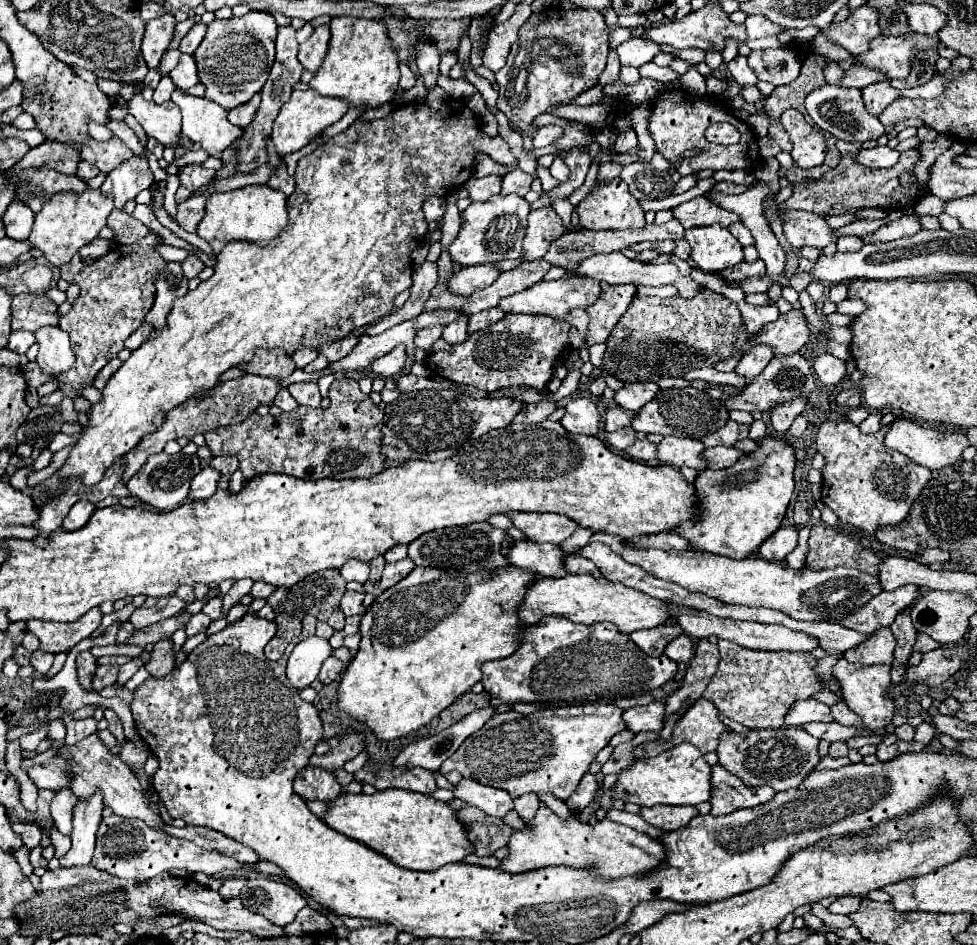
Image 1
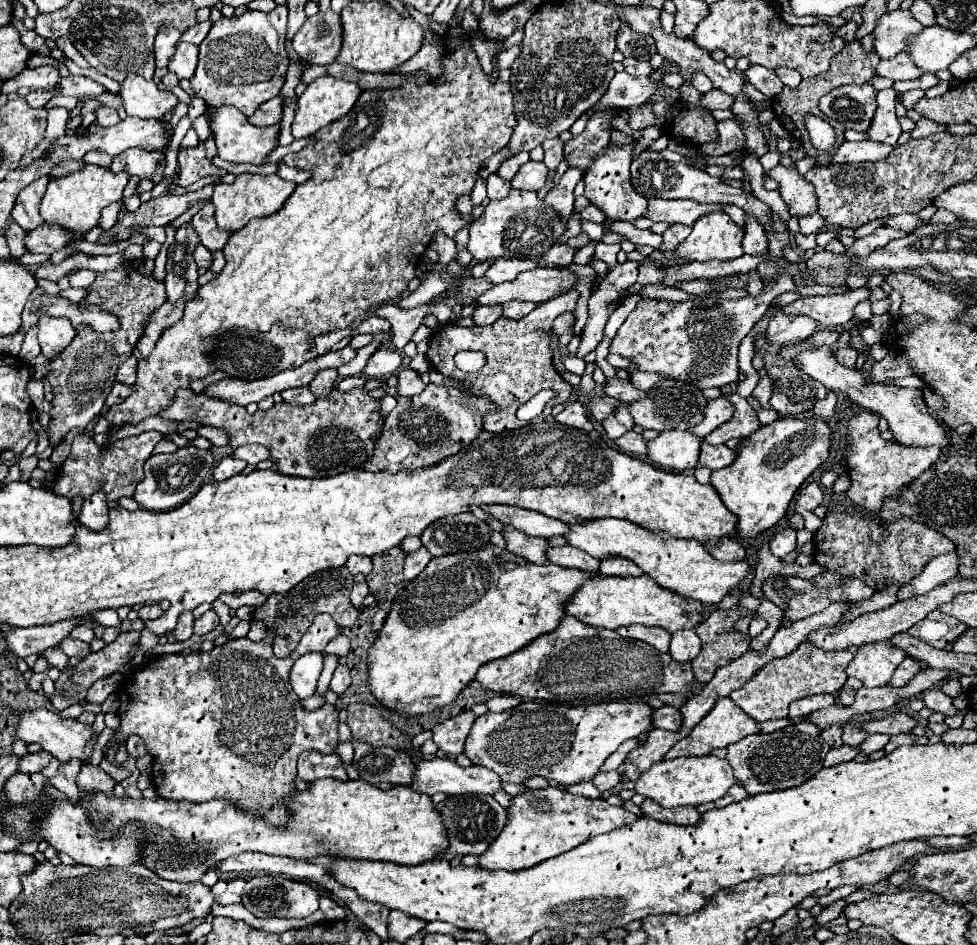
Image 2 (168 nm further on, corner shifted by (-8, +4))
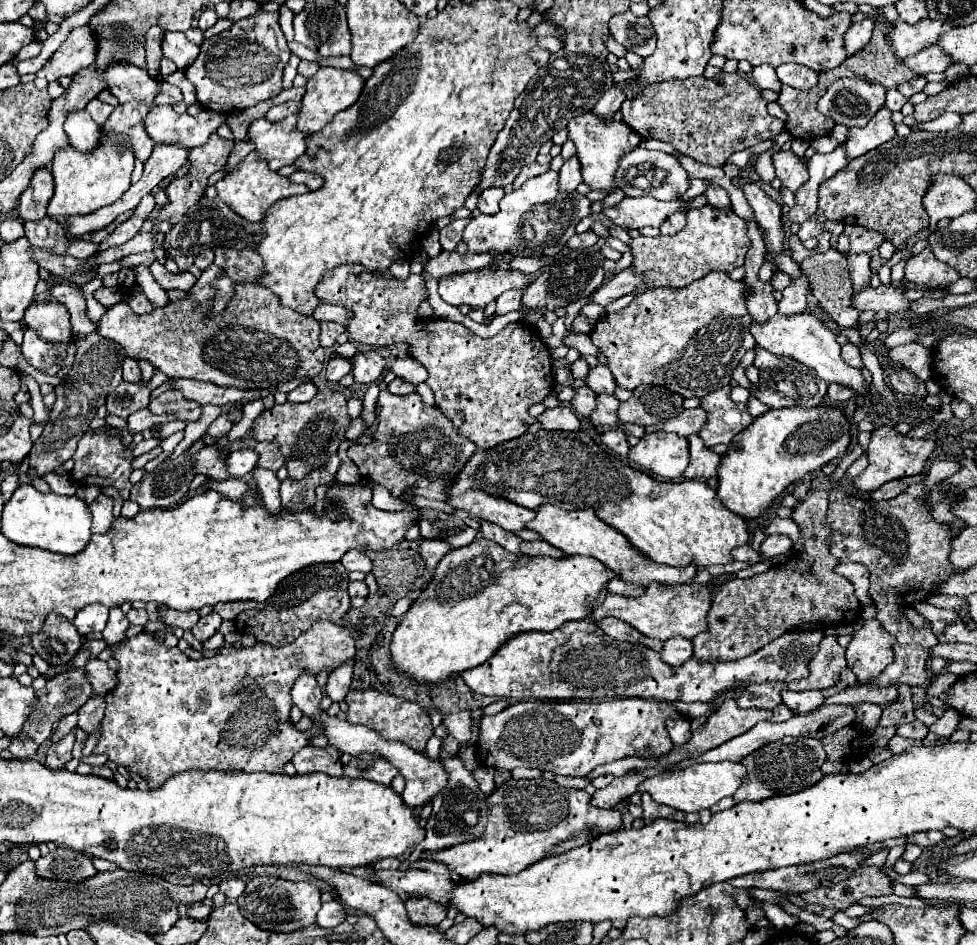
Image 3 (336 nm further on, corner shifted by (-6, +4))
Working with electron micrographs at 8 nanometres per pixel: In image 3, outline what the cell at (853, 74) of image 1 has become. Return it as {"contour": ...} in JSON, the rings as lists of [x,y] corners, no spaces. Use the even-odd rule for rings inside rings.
{"contour":[[[937,45],[925,47],[925,49],[919,51],[917,55],[903,59],[903,63],[905,63],[909,69],[913,69],[917,75],[927,75],[927,73],[931,73],[931,71],[945,73],[945,69],[947,69],[949,65],[953,65],[951,57],[947,57],[947,53],[943,53],[943,49],[939,49]]]}

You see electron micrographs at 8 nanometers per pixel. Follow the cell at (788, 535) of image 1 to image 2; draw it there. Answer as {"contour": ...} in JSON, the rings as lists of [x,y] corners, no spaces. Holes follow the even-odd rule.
{"contour":[[[783,529],[781,533],[777,533],[773,539],[771,539],[771,543],[769,543],[769,547],[771,547],[771,553],[775,555],[775,557],[779,557],[779,559],[783,559],[785,555],[789,555],[791,551],[795,551],[795,529]]]}

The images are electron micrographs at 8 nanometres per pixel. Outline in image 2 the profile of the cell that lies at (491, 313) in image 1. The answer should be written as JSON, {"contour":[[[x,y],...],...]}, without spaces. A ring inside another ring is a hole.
{"contour":[[[511,301],[503,305],[503,319],[521,319],[527,313],[531,313],[537,305],[535,303],[521,303],[521,301]]]}

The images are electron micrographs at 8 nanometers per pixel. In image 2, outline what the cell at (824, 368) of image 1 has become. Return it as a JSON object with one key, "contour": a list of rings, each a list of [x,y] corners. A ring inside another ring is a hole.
{"contour":[[[841,347],[841,349],[837,349],[837,351],[835,351],[835,359],[837,359],[841,365],[845,365],[845,367],[855,369],[857,351],[855,351],[853,347]]]}

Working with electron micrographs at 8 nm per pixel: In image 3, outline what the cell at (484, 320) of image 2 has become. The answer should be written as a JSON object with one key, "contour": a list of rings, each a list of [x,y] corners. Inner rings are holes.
{"contour":[[[525,287],[523,289],[509,289],[507,293],[503,293],[499,299],[497,299],[497,315],[505,315],[509,311],[517,311],[521,309],[521,297],[525,293]]]}

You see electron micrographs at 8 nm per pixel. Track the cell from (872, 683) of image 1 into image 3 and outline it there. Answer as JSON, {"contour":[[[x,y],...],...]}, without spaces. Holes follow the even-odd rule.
{"contour":[[[863,619],[847,647],[847,663],[853,667],[857,679],[867,681],[877,677],[895,657],[893,643],[893,635],[889,635],[877,619]]]}

